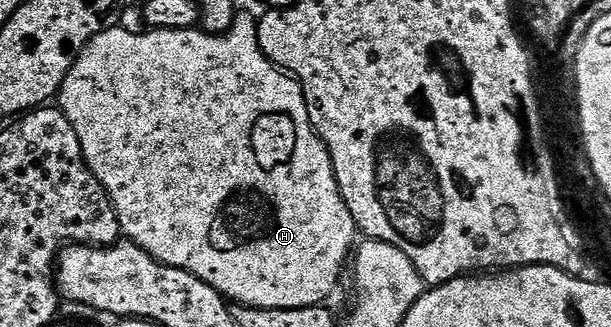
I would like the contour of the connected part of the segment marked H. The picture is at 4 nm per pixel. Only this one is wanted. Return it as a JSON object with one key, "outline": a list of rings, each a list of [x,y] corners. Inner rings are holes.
{"outline":[[[237,22],[233,24],[231,30],[223,34],[213,34],[196,28],[187,28],[186,30],[162,30],[157,28],[143,31],[127,32],[123,26],[117,26],[108,28],[102,34],[98,34],[80,51],[80,56],[74,62],[72,69],[68,71],[68,76],[64,79],[64,84],[60,87],[58,93],[58,107],[60,111],[66,114],[66,118],[70,118],[70,126],[74,126],[74,130],[78,130],[78,142],[82,142],[86,162],[90,166],[90,170],[98,178],[98,182],[102,182],[106,194],[116,208],[116,217],[120,223],[121,233],[132,243],[140,248],[145,248],[155,260],[160,260],[163,264],[169,264],[175,268],[181,268],[198,278],[202,278],[212,288],[219,290],[221,296],[237,304],[249,304],[251,308],[311,308],[323,305],[327,301],[324,299],[331,294],[332,287],[339,282],[340,271],[343,270],[344,263],[347,260],[349,263],[350,257],[357,247],[358,239],[356,240],[356,236],[358,237],[358,229],[340,193],[338,182],[336,181],[336,170],[328,153],[328,145],[316,132],[312,122],[312,115],[308,113],[304,92],[300,89],[299,84],[287,72],[277,68],[271,60],[266,58],[266,54],[260,49],[260,43],[256,37],[255,23],[243,24],[243,22]]]}

